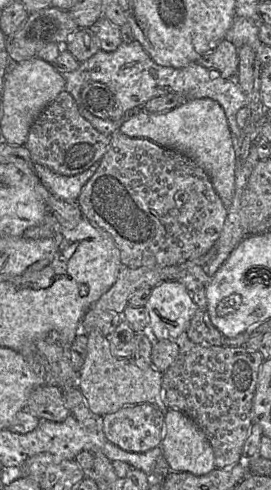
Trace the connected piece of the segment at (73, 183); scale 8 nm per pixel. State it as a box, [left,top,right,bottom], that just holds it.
[34,162,100,202]

